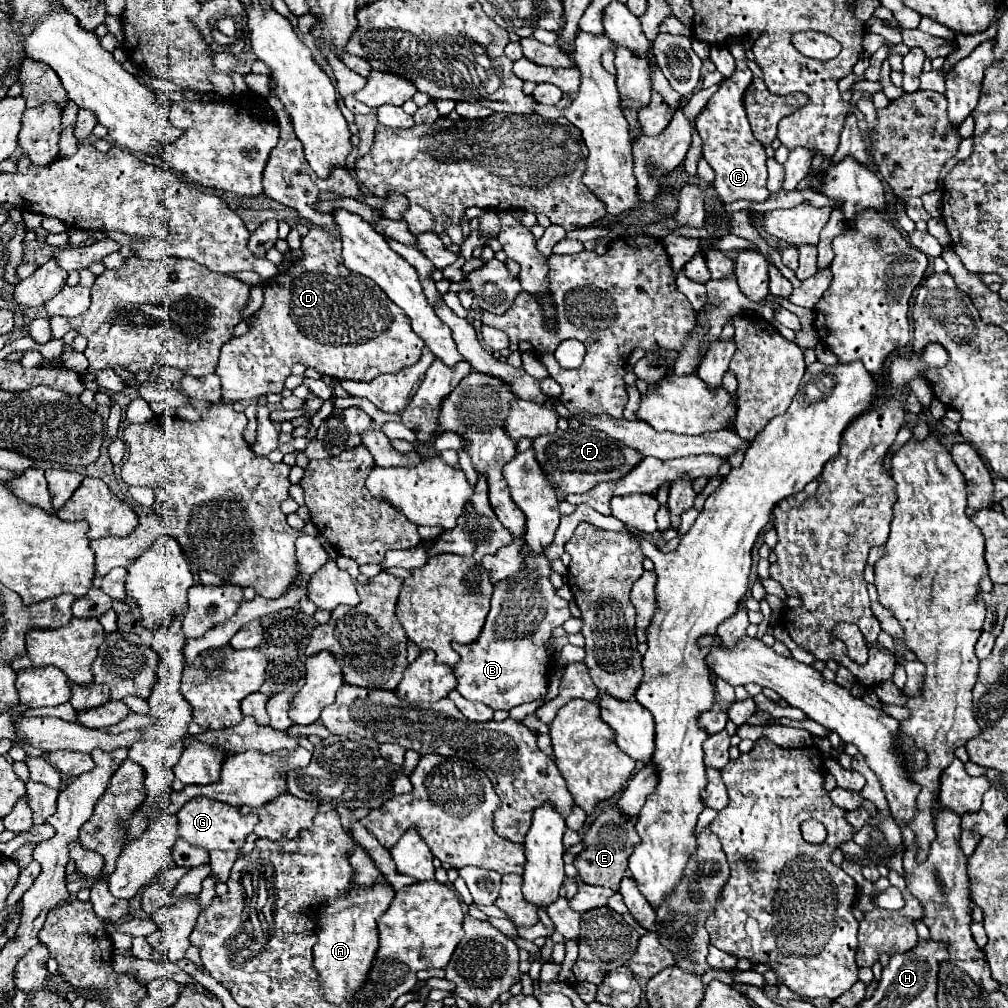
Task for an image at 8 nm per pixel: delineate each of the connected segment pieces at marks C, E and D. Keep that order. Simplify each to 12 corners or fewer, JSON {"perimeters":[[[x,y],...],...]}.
{"perimeters":[[[742,41],[736,71],[696,115],[724,203],[766,201],[766,153],[752,135]],[[606,807],[574,859],[584,883],[618,891],[636,821]],[[318,227],[222,347],[224,401],[296,363],[368,383],[418,361],[410,319]]]}

